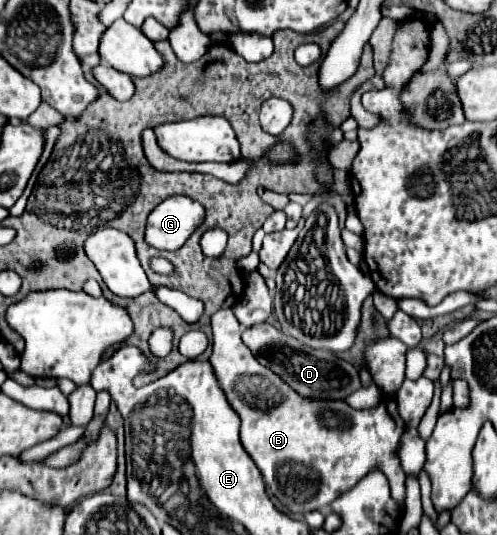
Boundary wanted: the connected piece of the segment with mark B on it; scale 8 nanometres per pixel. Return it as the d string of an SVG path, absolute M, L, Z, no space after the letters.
M221 308L211 316L213 330L213 354L209 358L215 378L227 396L227 402L241 418L241 444L245 452L253 458L263 474L267 490L281 500L293 514L313 512L329 506L337 496L353 488L367 472L380 469L389 480L392 498L405 508L405 472L401 467L397 450L402 429L397 425L389 428L389 418L385 418L383 408L353 410L343 402L319 402L303 400L295 390L287 388L279 376L269 368L261 366L251 350L241 340L241 324L233 316L231 308Z

